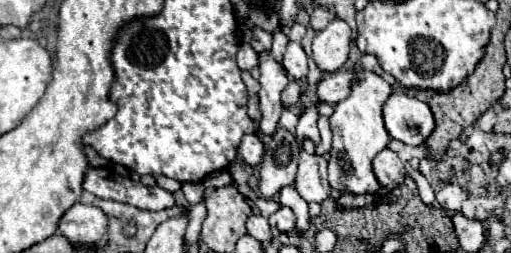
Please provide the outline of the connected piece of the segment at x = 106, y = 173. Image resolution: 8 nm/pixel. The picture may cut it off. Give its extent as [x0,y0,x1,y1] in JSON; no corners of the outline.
[83,167,175,211]

